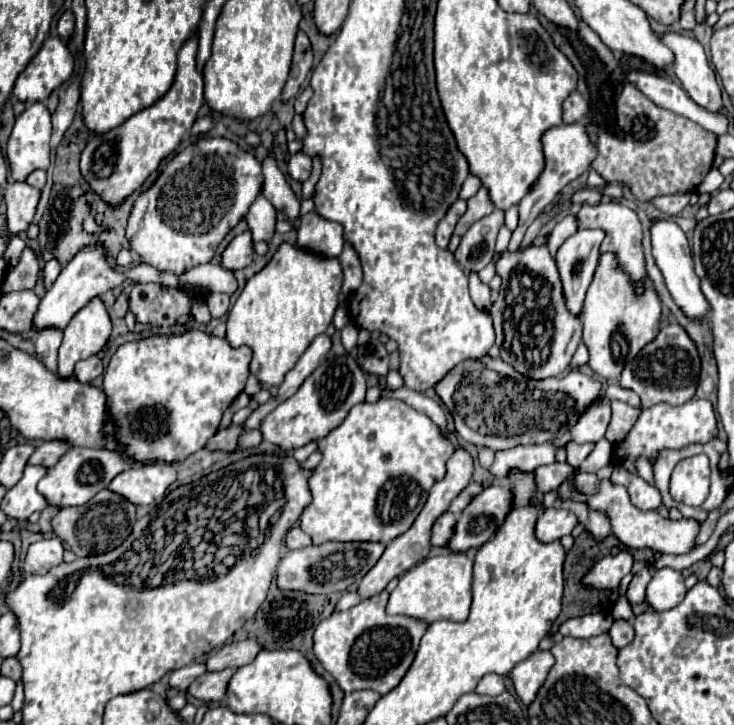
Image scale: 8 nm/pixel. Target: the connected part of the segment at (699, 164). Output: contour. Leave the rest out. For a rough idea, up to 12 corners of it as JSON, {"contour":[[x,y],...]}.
{"contour":[[632,84],[592,168],[638,200],[694,192],[716,136]]}

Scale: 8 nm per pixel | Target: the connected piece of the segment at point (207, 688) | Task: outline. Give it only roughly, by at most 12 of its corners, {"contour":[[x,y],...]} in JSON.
{"contour":[[234,670],[204,672],[188,694],[204,702],[220,702]]}

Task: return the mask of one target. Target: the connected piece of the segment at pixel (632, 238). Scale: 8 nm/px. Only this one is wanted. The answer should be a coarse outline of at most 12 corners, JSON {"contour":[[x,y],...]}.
{"contour":[[618,202],[586,203],[580,228],[602,228],[600,252],[616,252],[642,292],[638,216]]}

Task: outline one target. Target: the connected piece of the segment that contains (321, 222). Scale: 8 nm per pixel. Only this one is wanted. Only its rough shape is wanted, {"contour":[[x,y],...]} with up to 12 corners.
{"contour":[[312,210],[300,220],[298,246],[338,256],[344,228]]}

